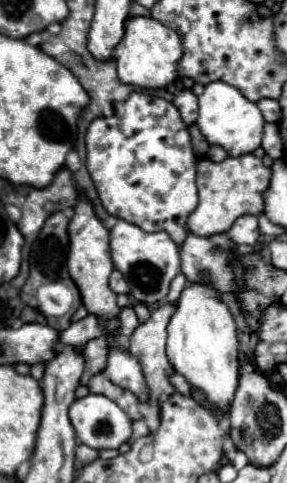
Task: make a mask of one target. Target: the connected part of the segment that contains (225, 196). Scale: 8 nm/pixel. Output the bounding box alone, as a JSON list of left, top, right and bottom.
[188,154,270,238]

